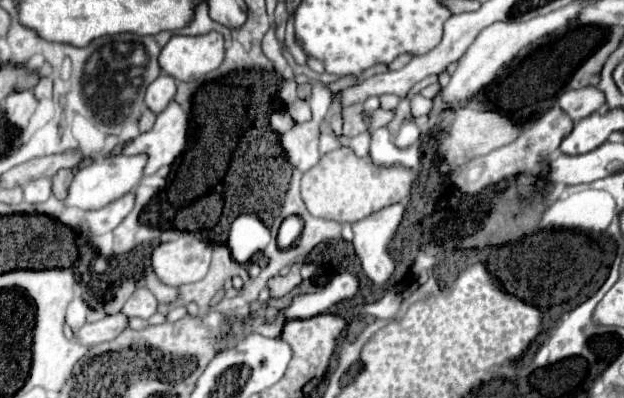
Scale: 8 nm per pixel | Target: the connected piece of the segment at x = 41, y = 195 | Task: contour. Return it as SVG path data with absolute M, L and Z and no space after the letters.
M38 178L38 180L30 182L30 184L26 184L24 186L24 200L34 202L34 204L36 202L46 202L50 198L50 194L52 194L50 184L52 184L50 178Z

